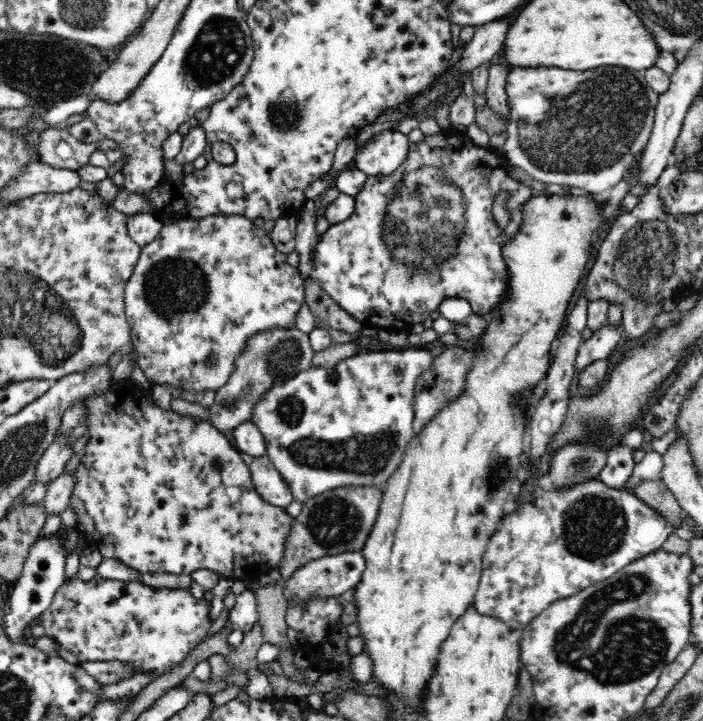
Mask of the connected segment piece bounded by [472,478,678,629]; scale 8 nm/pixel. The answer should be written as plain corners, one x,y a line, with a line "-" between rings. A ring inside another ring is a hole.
592,478
592,480
584,480
584,482
580,482
580,484
570,484
570,486
556,487
549,490
545,490
539,485
536,485
536,487
531,490
531,495
532,501
518,503
511,512
507,514
504,513
500,517
496,530
490,537
481,562
481,579
472,604
476,612
483,615
495,616
513,629
523,629
526,627
527,624
530,624
532,620
534,620
551,602
554,602
554,600
572,596
572,593
592,586
592,584
600,582
601,580
610,578
610,576
616,574
616,572
624,568
627,564
661,549
668,536
674,534
678,528
678,525
674,525
672,521
668,521
664,515
660,514
651,506
648,506
637,496
634,496
625,487
622,489
610,488
608,484
605,484
602,480
599,480
599,478

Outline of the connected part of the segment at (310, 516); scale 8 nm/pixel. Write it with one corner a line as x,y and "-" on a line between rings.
360,486
335,488
305,500
301,513
292,524
287,550
278,566
283,578
288,578
305,562
361,551
376,522
381,498
380,488

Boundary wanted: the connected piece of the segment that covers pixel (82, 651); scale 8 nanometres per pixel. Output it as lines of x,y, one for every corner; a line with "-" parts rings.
72,575
71,577
66,577
66,580
56,590
50,606
40,616
37,616
35,621
32,621
32,624
27,626
26,630
30,641
42,638
42,636
53,637
58,645
64,648
64,650
72,652
79,661
121,662
121,664
127,664
129,666
129,676
136,676
136,674
144,674
146,676
146,674
151,674
156,679
164,676
164,674
168,674
168,672
172,672
174,668
178,668
178,664
184,662
192,654
192,650
196,650
196,646
200,646
202,642
208,640
210,637
210,628
214,624
214,617
210,615
210,610
212,610
211,601
203,598
195,598
190,595
188,589
154,588
140,581
110,580
98,575
89,582
84,582
77,575

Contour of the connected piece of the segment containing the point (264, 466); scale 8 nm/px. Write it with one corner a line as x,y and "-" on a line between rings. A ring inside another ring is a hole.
266,454
255,457
249,465
249,470
256,491
268,503
286,509
294,500
292,489
285,482
285,478
276,471
274,463

